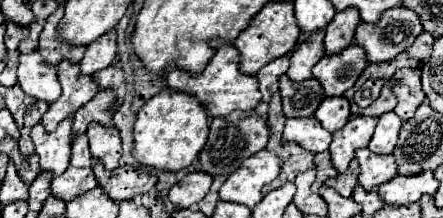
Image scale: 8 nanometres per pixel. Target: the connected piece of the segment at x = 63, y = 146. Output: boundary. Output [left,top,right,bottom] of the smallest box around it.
[32,114,72,176]

